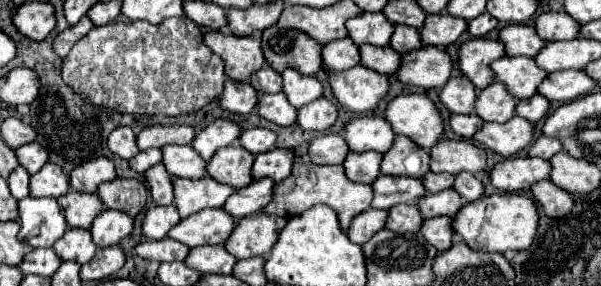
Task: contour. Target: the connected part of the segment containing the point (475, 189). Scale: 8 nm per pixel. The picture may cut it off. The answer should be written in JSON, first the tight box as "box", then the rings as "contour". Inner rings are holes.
{"box":[453,172,483,202],"contour":[[[459,172],[455,174],[455,184],[453,184],[453,190],[465,198],[465,202],[473,202],[477,198],[483,196],[483,184],[469,172]]]}

